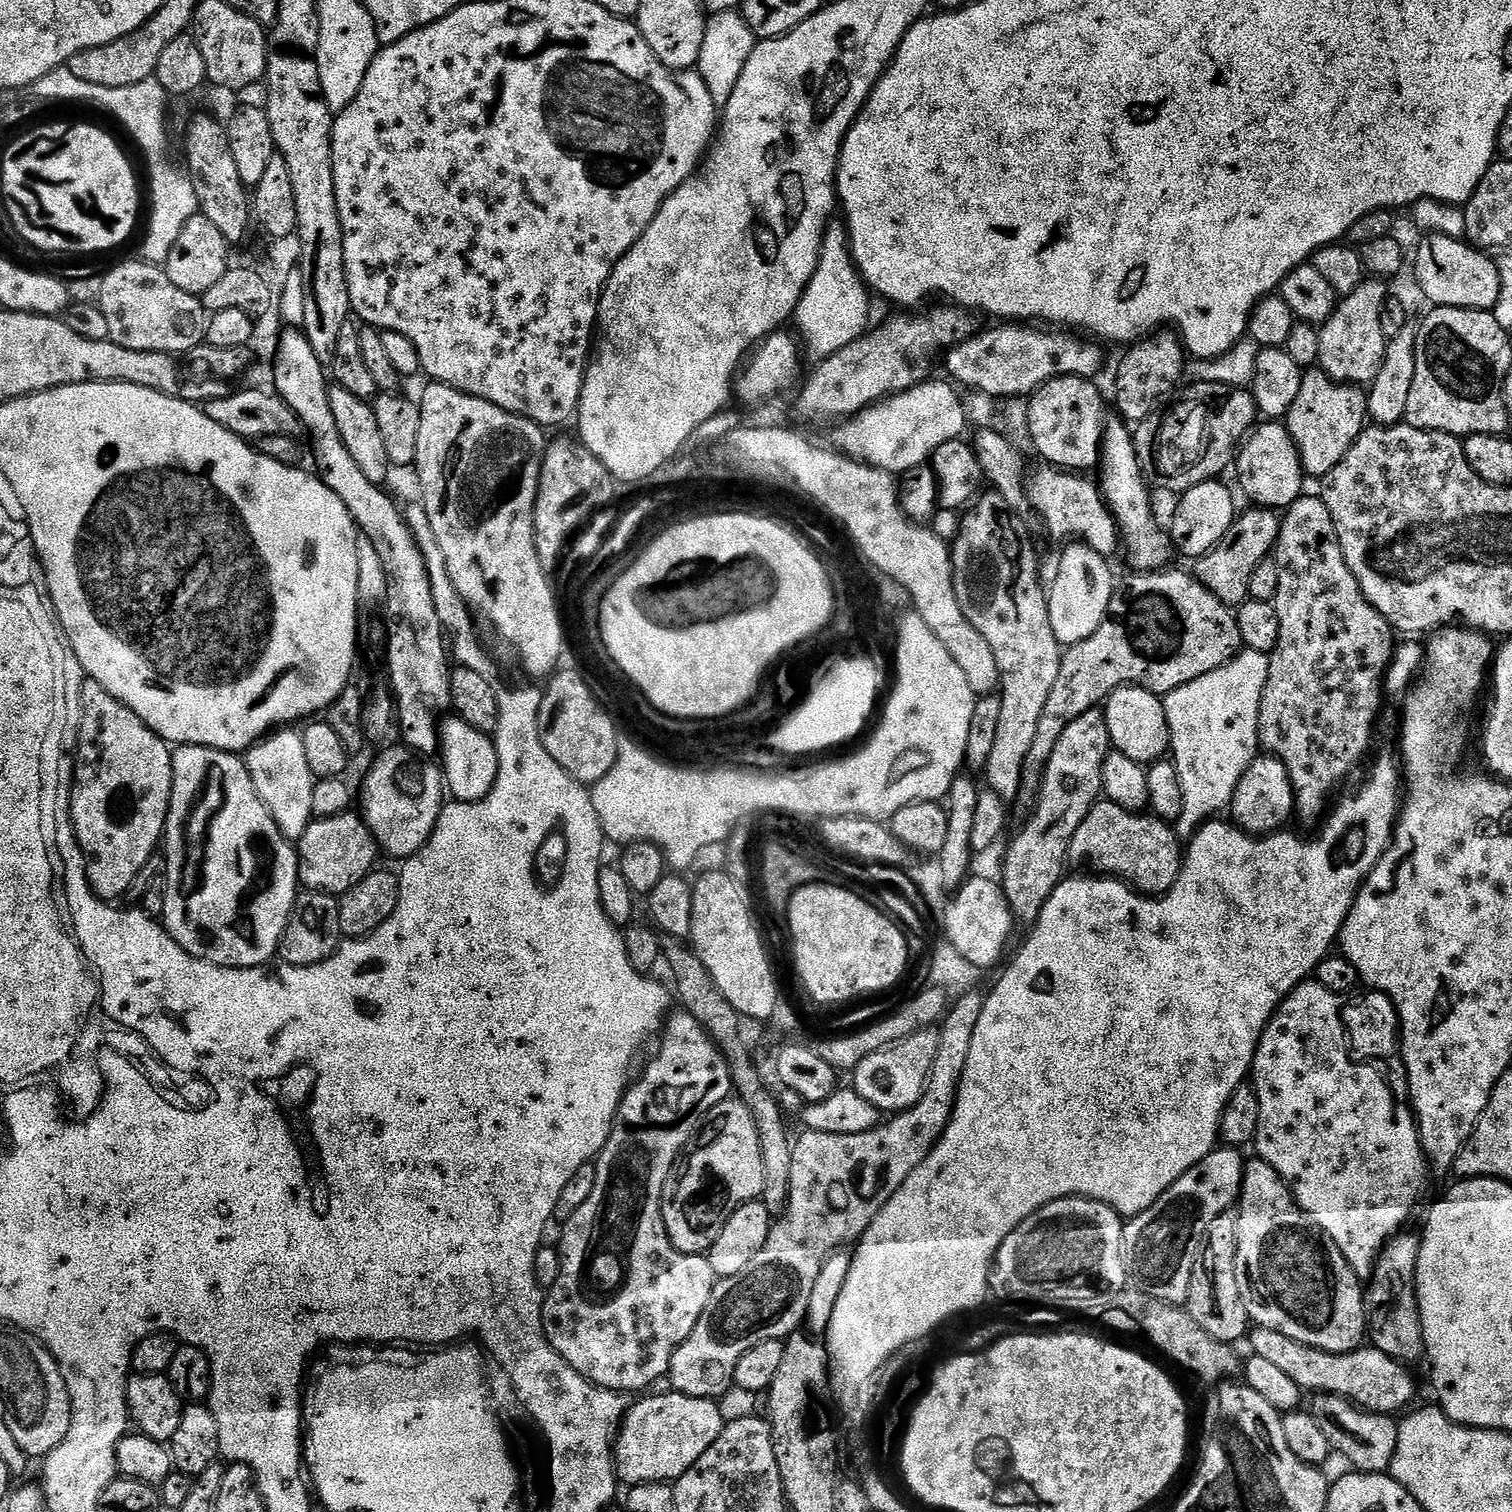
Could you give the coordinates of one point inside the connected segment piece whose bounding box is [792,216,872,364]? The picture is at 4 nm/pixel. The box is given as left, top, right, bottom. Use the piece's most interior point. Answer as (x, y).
(834, 309)

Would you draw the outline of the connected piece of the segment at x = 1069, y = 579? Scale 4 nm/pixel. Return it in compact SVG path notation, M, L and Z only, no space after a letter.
M1072 542L1060 556L1060 565L1056 568L1056 577L1047 593L1050 630L1062 646L1077 644L1079 640L1090 638L1098 626L1108 616L1108 607L1112 601L1114 579L1112 568L1105 557L1099 556L1088 544Z

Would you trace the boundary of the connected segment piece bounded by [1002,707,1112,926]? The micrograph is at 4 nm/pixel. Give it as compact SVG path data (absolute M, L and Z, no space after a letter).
M1099 707L1083 712L1066 730L1050 754L1050 762L1044 768L1040 794L1032 816L1025 822L1024 828L1016 832L1016 837L1008 844L1004 852L1004 880L1002 887L1008 905L1015 919L1025 926L1035 924L1042 914L1042 906L1050 894L1065 879L1068 864L1068 847L1086 814L1101 799L1102 766L1106 762L1112 740L1108 736L1108 727L1103 711Z

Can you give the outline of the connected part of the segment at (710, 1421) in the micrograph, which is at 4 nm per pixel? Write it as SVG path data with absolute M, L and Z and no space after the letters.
M665 1390L659 1394L648 1394L637 1399L628 1409L624 1420L620 1423L620 1430L616 1434L614 1445L614 1459L616 1462L616 1474L625 1485L634 1484L662 1484L675 1482L679 1476L686 1474L710 1446L722 1434L726 1423L726 1416L720 1413L719 1403L716 1400L706 1398L690 1398L681 1392Z

